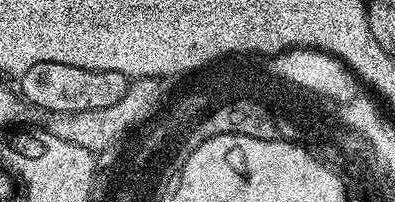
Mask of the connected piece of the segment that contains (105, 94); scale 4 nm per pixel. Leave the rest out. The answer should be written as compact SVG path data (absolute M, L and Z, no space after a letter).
M37 63L20 77L20 94L33 107L43 107L46 111L83 111L84 109L110 108L115 101L124 97L128 80L124 73L108 73L92 69L76 69L76 65L60 65L59 63Z

